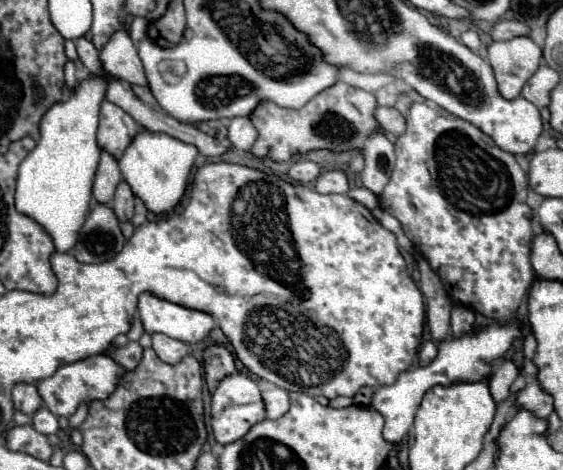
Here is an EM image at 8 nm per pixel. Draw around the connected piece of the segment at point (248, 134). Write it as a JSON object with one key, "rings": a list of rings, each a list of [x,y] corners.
{"rings":[[[233,118],[229,122],[227,140],[235,150],[251,150],[253,142],[257,140],[257,130],[249,118]]]}

